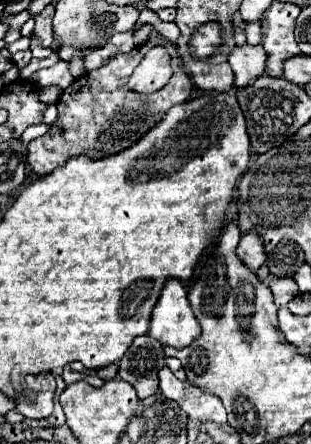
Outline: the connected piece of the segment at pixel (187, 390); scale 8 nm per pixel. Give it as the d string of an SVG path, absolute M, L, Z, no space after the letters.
M164 367L158 373L158 379L160 379L160 393L166 399L176 401L190 419L200 423L206 421L226 423L226 409L218 397L204 393L186 381L178 381L168 367Z

